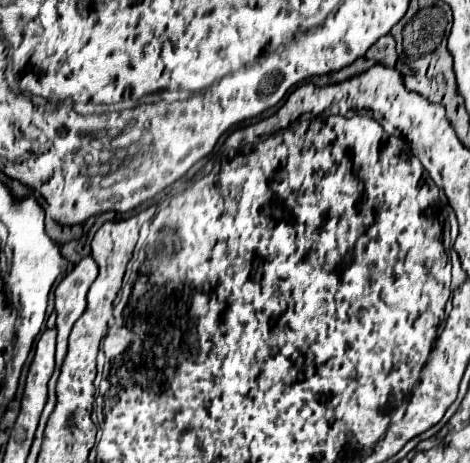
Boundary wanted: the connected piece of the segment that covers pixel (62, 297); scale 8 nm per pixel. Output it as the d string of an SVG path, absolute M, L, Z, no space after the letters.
M91 256L83 258L55 288L57 312L57 366L67 354L67 338L73 324L81 318L87 306L87 292L97 278L97 264Z

